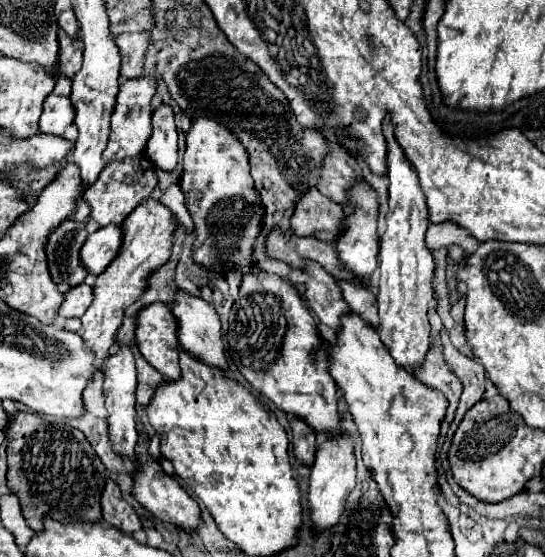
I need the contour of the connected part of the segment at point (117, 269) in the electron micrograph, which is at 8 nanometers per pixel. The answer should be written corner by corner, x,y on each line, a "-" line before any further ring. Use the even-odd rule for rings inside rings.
147,199
141,203
131,215
123,221
123,243
117,253
117,257
107,265
107,269
95,279
93,285
93,303
81,317
81,337
89,351
95,353
95,359
105,359
109,355
109,349
115,341
115,333
121,325
123,309
129,307
143,291
145,291
145,279
147,275
163,265
171,255
171,235
175,229
175,221
171,211
159,201
159,199

